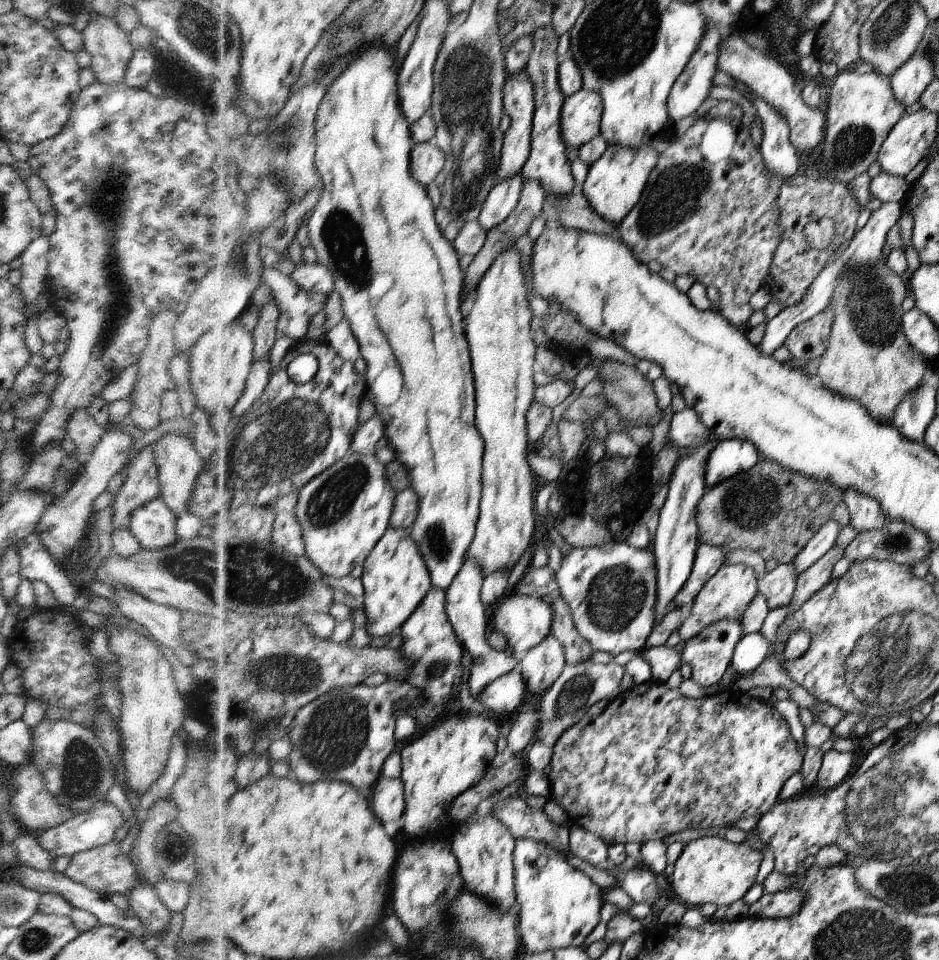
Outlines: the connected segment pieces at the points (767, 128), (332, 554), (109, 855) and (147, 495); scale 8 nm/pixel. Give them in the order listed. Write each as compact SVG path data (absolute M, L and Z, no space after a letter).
M762 99L753 101L757 115L762 119L764 138L759 152L767 170L784 180L797 174L803 164L803 156L790 143L789 128L778 110L768 106Z
M354 452L346 456L299 492L296 512L304 526L307 556L325 575L339 579L350 576L358 566L365 567L376 546L379 546L388 530L391 530L398 497L399 492L388 478L388 466L384 465L378 454Z
M112 840L107 845L98 846L88 851L78 852L71 856L70 866L64 870L63 874L70 880L84 884L92 888L94 892L108 897L108 894L122 894L126 897L128 892L132 892L134 884L138 881L138 874L134 864L129 860L129 856L120 851L120 842Z
M154 442L148 444L128 462L124 484L113 502L112 528L129 528L132 510L159 497L159 471L154 462L154 446Z

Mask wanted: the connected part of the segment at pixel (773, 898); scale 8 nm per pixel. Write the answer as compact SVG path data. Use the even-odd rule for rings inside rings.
M800 889L764 894L755 904L750 906L747 916L780 920L780 918L788 918L792 914L798 914L798 910L802 910L804 902L806 902L806 892Z

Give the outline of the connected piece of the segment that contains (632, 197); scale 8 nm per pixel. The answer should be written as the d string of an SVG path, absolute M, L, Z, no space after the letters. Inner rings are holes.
M648 142L642 148L628 148L610 144L606 151L588 168L584 182L584 196L592 210L606 222L618 226L628 217L643 198L652 170L655 170L662 151L663 143Z

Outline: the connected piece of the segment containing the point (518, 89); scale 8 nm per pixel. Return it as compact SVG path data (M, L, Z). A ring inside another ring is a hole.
M522 69L516 74L507 74L507 83L502 90L503 110L511 118L510 128L504 134L502 152L500 154L500 166L494 182L498 184L504 178L512 178L522 171L530 154L530 134L533 130L534 110L534 82L528 78L526 70Z

